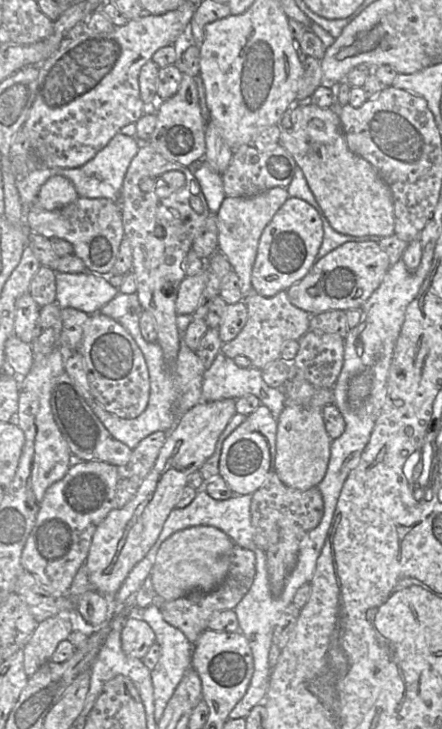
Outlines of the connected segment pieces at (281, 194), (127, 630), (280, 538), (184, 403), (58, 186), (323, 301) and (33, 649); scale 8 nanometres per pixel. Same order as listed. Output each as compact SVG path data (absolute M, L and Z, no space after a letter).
M274 187L251 197L226 196L216 212L218 228L217 251L227 258L233 271L238 275L244 299L249 296L250 290L254 290L251 284L251 275L261 234L289 197L287 189L283 187Z
M132 616L126 619L121 631L121 644L127 656L141 660L155 643L155 633L147 622Z
M271 464L271 476L252 494L250 513L256 546L266 552L270 546L277 545L289 575L297 564L302 539L323 518L324 502L317 487L303 491L286 486L272 470Z
M118 293L110 302L103 306L100 313L120 323L131 335L139 349L144 355L150 380L150 396L147 408L134 419L123 419L110 413L90 396L87 389L83 389L83 397L87 404L110 432L112 437L132 451L138 444L150 434L155 432L170 432L177 422L177 416L181 417L202 400L205 402L219 401L224 399L238 399L247 394L259 398L261 405L266 406L272 413L274 419L287 405L287 397L282 388L273 388L265 383L262 378L262 370L253 367L240 368L233 359L218 354L210 368L204 369L196 352L191 350L184 341L184 333L193 320L192 315L178 314L176 324L181 332L181 342L176 361L169 364L165 358L162 348L158 342L147 342L140 330L140 315L143 311L138 296L134 294Z
M64 176L50 177L40 188L36 206L55 210L73 203L79 195L70 180Z
M346 242L317 259L309 272L287 289L288 298L294 306L310 315L330 310L361 309L391 266L387 253L377 242Z
M51 617L39 622L33 635L23 647L24 670L33 675L43 664L51 661L58 644L68 639L73 624L66 617Z

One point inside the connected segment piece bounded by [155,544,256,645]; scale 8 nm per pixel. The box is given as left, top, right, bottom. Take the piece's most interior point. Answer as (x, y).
(190, 614)

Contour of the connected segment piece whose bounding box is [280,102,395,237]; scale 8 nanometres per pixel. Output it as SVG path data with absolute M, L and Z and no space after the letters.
M301 102L291 110L290 127L281 129L280 144L293 156L330 226L338 233L350 236L388 237L394 234L394 203L390 187L368 161L347 146L339 115L331 107L321 108Z

